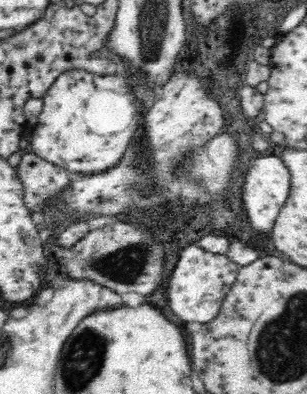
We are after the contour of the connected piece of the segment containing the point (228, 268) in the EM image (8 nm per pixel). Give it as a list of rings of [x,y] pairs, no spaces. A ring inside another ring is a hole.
[[[196,244],[184,247],[171,275],[168,304],[177,315],[189,323],[206,324],[221,311],[223,300],[238,276],[240,265],[222,253],[211,253]]]

